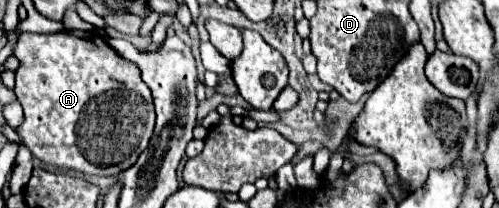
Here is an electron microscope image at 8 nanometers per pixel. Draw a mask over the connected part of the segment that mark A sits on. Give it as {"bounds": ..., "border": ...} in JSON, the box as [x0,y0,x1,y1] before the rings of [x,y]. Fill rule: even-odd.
{"bounds":[16,31,154,177],"border":[[[60,31],[60,33],[22,33],[16,45],[16,57],[20,61],[20,67],[16,71],[16,97],[20,99],[22,107],[24,107],[24,121],[22,125],[16,129],[20,141],[30,149],[30,153],[34,155],[34,159],[64,169],[64,171],[76,171],[82,175],[96,175],[96,177],[112,177],[118,175],[122,171],[126,171],[128,167],[132,167],[138,159],[138,155],[148,147],[148,141],[152,137],[152,129],[154,129],[154,103],[150,99],[150,89],[146,87],[146,83],[142,83],[140,71],[134,63],[126,61],[124,57],[120,57],[96,31]]]}

